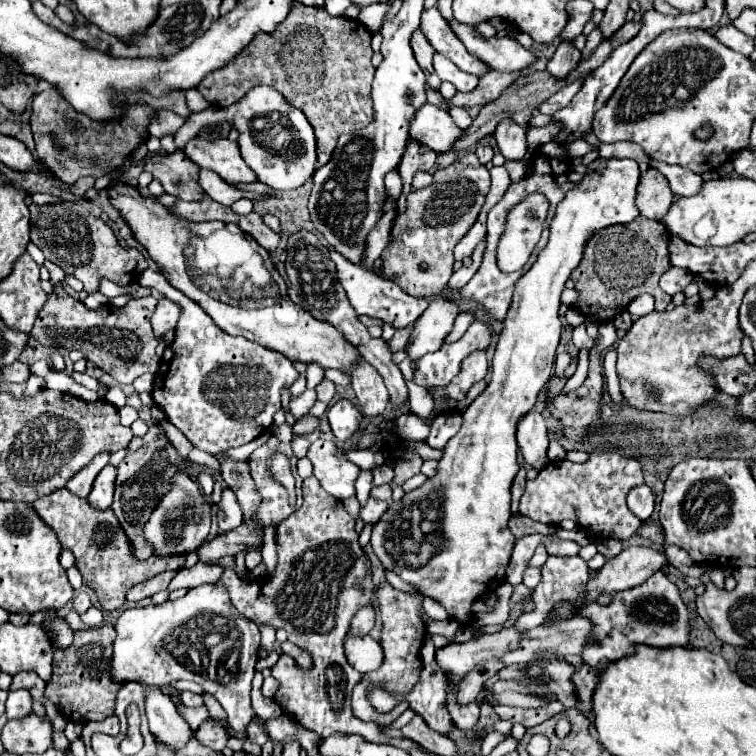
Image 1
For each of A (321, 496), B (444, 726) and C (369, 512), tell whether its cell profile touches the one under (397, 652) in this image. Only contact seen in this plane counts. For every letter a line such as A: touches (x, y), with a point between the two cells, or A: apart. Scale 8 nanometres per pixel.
A: touches (352, 709)
B: touches (416, 683)
C: apart

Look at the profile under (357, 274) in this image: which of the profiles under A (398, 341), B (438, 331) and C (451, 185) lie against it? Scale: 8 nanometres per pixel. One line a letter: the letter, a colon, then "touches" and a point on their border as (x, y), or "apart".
A: touches (404, 327)
B: touches (423, 312)
C: touches (405, 291)

